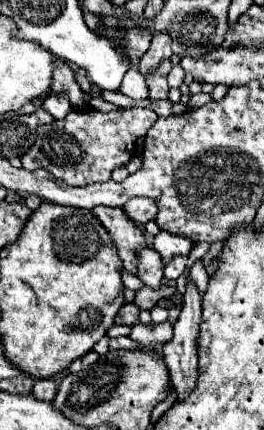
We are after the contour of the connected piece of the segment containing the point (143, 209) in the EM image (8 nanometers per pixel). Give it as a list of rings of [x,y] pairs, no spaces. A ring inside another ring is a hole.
[[[147,197],[145,199],[131,199],[131,201],[127,201],[127,205],[123,205],[123,209],[135,223],[145,225],[145,223],[153,221],[157,211],[159,211],[159,207],[155,203],[157,201],[147,199]]]

